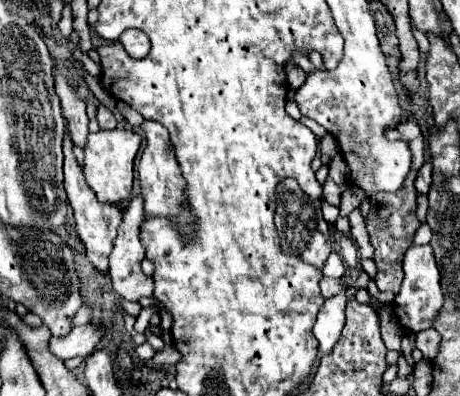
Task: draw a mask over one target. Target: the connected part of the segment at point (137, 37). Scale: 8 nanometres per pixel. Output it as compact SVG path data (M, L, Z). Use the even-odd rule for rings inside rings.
M129 29L125 31L121 37L119 37L119 43L125 47L125 51L139 59L139 57L145 57L147 49L149 49L149 39L143 31L135 31L135 29Z

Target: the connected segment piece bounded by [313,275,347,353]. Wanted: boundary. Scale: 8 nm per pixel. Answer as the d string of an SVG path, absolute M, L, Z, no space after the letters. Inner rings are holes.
M339 277L339 283L343 289L331 297L325 299L325 305L319 309L317 321L313 325L313 335L319 341L321 353L331 353L333 345L341 337L341 329L345 325L345 303L347 303L347 277Z

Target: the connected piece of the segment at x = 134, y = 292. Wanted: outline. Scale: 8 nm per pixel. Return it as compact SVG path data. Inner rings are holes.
M141 195L133 197L125 215L123 215L123 223L119 225L117 231L117 239L113 241L113 251L109 255L109 275L111 275L111 283L113 289L127 301L139 301L139 297L151 297L153 295L153 279L147 277L141 269L141 262L145 257L145 249L139 241L139 227L143 223L143 201Z

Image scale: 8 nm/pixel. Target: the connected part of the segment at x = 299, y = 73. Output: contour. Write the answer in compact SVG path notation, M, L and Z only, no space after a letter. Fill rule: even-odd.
M289 67L287 69L287 81L291 85L291 89L299 89L307 79L307 73L301 67Z

